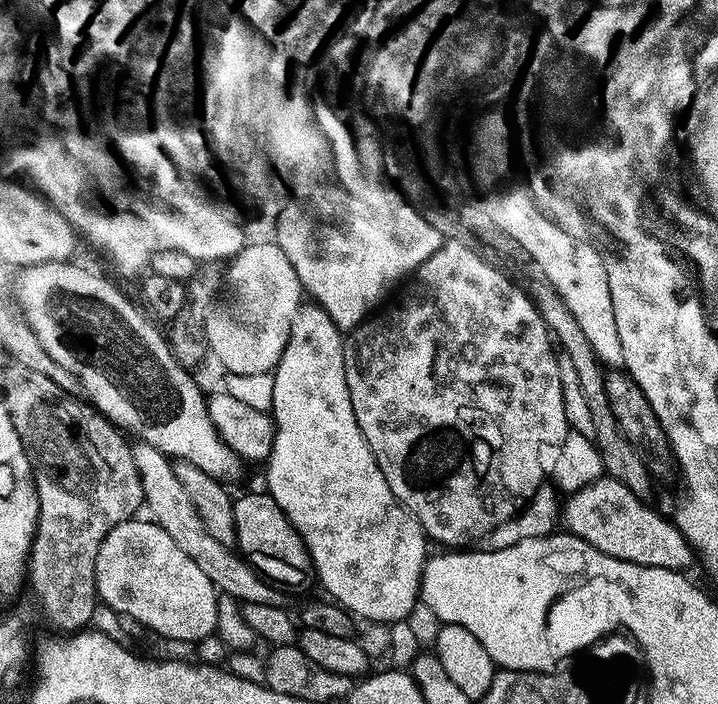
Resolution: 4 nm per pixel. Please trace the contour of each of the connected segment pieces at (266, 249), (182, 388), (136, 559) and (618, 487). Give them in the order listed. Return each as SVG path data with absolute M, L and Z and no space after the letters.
M277 243L251 244L241 248L235 256L231 257L226 268L228 297L224 296L217 303L213 313L210 314L205 330L209 353L213 357L216 355L216 360L225 368L225 373L234 375L271 373L275 369L276 363L286 350L286 342L290 338L294 318L302 307L300 299L305 299L306 296L290 258L286 258L286 254Z
M76 262L39 264L19 274L19 309L23 317L53 360L76 376L87 403L101 416L117 429L133 432L137 441L154 446L173 461L193 464L221 482L241 476L244 462L213 426L208 417L208 401L196 385L196 376L177 362L165 333L160 333L155 328L157 325L139 307L136 309L106 277L88 268L79 268Z
M133 518L123 520L114 530L106 534L96 559L96 594L108 608L145 624L152 632L165 636L168 640L204 640L216 632L216 599L218 589L212 585L210 578L198 570L194 558L162 530L151 519Z
M611 478L595 480L590 486L571 493L562 504L562 524L571 535L582 538L604 556L613 556L627 564L643 567L662 567L673 570L688 570L694 560L694 549L680 533L671 519L659 516L648 508L645 501L626 490L622 482Z

